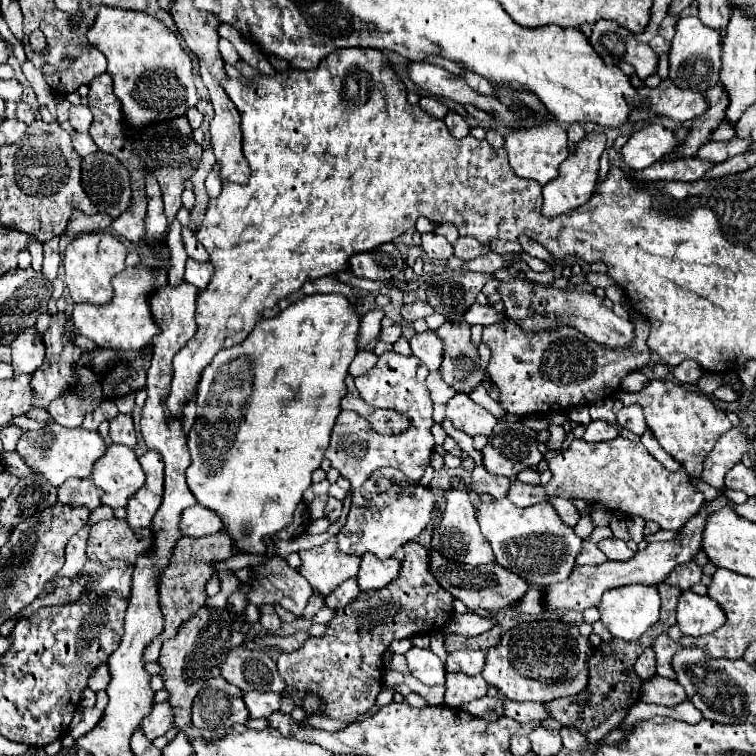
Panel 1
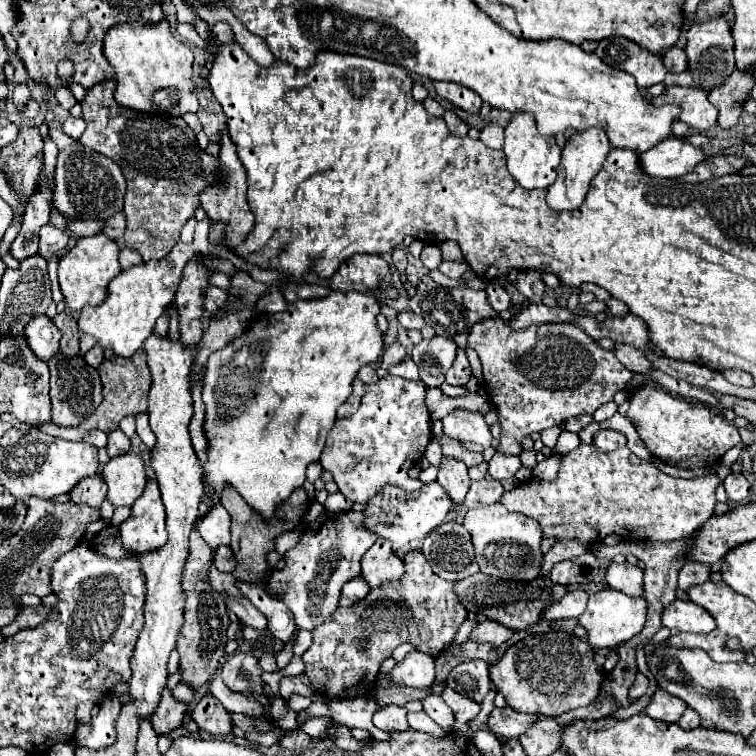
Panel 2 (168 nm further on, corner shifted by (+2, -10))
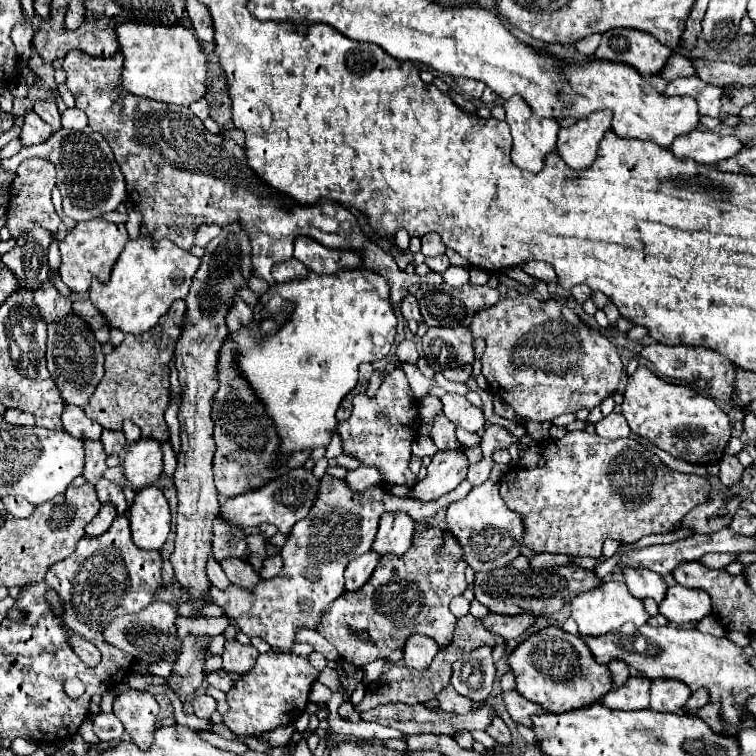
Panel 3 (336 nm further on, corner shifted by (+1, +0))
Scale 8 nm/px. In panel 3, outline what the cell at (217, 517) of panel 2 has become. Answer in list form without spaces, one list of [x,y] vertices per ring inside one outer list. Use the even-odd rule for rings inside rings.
[[[303,467],[293,469],[285,475],[281,475],[279,479],[273,479],[271,483],[267,483],[263,489],[227,499],[221,505],[221,517],[225,517],[225,521],[229,521],[231,525],[237,525],[243,529],[251,527],[251,525],[259,527],[263,523],[271,523],[279,529],[279,533],[287,535],[291,531],[291,527],[309,513],[309,507],[311,507],[313,495],[317,493],[317,487],[319,487],[319,481],[313,477],[311,471],[307,471]]]

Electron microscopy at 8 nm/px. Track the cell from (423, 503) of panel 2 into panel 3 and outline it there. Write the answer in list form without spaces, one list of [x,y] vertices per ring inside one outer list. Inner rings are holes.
[[[463,449],[435,453],[427,467],[425,479],[411,489],[409,497],[417,499],[417,501],[439,499],[441,495],[455,489],[467,477],[467,467],[469,467],[469,461],[467,461]]]

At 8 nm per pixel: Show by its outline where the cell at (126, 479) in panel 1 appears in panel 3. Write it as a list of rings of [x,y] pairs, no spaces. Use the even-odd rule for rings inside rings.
[[[139,439],[131,443],[125,451],[123,457],[123,475],[127,481],[141,489],[147,485],[153,485],[161,471],[163,471],[163,453],[161,453],[161,443],[155,439]]]

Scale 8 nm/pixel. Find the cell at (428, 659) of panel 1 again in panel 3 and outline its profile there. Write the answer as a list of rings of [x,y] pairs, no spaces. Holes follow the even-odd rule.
[[[411,635],[403,647],[403,665],[409,669],[425,671],[431,665],[437,651],[439,645],[427,635]]]

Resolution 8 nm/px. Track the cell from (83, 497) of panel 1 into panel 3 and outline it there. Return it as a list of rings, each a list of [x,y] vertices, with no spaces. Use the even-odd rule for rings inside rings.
[[[85,441],[85,469],[83,469],[83,477],[85,477],[87,483],[95,485],[103,477],[103,473],[107,469],[105,457],[107,455],[103,451],[101,441]]]

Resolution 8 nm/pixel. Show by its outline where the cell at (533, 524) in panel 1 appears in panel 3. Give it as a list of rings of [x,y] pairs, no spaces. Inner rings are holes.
[[[491,479],[479,487],[473,487],[465,499],[449,505],[447,527],[461,543],[465,551],[465,561],[473,571],[491,571],[495,567],[507,567],[513,559],[521,555],[521,537],[525,535],[521,513],[513,513],[505,505],[499,495],[497,483],[493,483]]]

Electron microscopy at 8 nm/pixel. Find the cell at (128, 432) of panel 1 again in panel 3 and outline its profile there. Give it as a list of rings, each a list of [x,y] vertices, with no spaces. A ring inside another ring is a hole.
[[[103,431],[101,435],[101,443],[105,447],[105,453],[121,453],[127,445],[125,433],[123,431]]]

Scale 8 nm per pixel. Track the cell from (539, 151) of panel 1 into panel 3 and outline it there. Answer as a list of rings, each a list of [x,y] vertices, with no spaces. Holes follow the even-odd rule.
[[[511,97],[503,103],[507,117],[505,121],[511,127],[513,149],[511,161],[519,169],[539,173],[545,165],[545,157],[555,151],[559,125],[553,119],[537,119],[529,105],[521,97]]]

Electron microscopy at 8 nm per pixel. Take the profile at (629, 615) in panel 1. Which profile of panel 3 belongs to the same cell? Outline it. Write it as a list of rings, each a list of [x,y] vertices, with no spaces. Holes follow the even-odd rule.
[[[603,581],[597,589],[591,589],[589,593],[581,593],[581,597],[575,597],[571,601],[571,617],[575,619],[581,635],[599,637],[619,629],[627,621],[633,621],[635,625],[643,625],[649,619],[649,613],[645,611],[643,601],[633,597],[623,581]]]

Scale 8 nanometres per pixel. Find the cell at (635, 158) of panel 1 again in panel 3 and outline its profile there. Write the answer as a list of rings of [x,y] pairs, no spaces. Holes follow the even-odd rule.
[[[695,129],[693,133],[687,133],[685,137],[673,141],[669,151],[677,159],[693,159],[699,161],[699,165],[713,165],[727,157],[733,157],[741,147],[743,145],[737,137],[723,137],[711,131]]]

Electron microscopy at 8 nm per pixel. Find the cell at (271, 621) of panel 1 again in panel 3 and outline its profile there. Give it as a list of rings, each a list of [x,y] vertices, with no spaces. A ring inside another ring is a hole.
[[[213,555],[209,557],[209,565],[207,565],[207,575],[209,575],[209,579],[211,579],[211,583],[213,585],[217,585],[217,589],[227,589],[229,587],[229,579],[227,579],[227,575],[223,573],[223,569],[221,569],[221,565],[213,559]]]

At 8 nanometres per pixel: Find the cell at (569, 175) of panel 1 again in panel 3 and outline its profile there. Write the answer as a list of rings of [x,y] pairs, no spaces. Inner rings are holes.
[[[595,111],[567,129],[559,129],[557,153],[573,171],[585,171],[597,159],[599,143],[611,129],[611,111]]]

